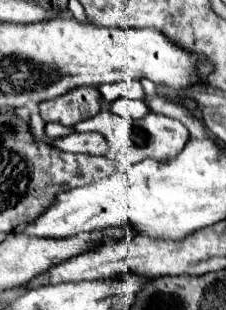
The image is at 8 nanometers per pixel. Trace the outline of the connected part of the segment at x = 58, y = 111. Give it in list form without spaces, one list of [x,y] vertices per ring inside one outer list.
[[[82,86],[66,92],[66,96],[40,102],[38,108],[44,122],[74,126],[76,122],[94,116],[102,108],[102,102],[98,100],[98,90],[94,86]]]

